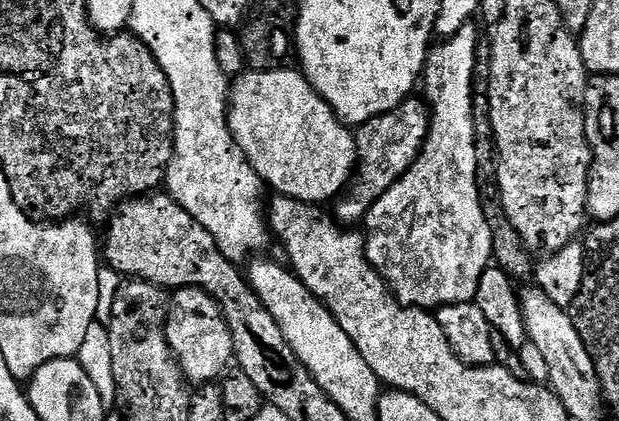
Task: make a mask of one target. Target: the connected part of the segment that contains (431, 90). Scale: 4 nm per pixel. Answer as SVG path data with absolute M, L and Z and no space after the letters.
M473 22L467 23L454 36L430 47L423 73L423 99L429 109L429 133L425 144L413 165L371 205L363 221L365 257L384 278L397 301L408 304L410 308L436 310L448 304L476 301L479 282L491 267L491 226L483 214L481 195L476 185L476 130L472 102L479 35L475 25Z

